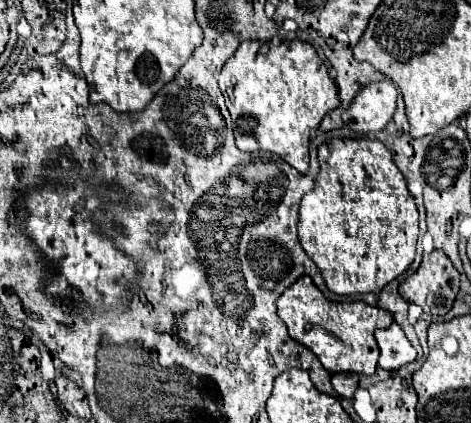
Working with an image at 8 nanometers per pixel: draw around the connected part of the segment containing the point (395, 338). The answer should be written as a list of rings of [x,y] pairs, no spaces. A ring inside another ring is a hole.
[[[392,323],[386,329],[376,331],[376,341],[380,349],[380,361],[378,365],[386,371],[396,371],[416,359],[416,351],[406,339],[400,325]]]

